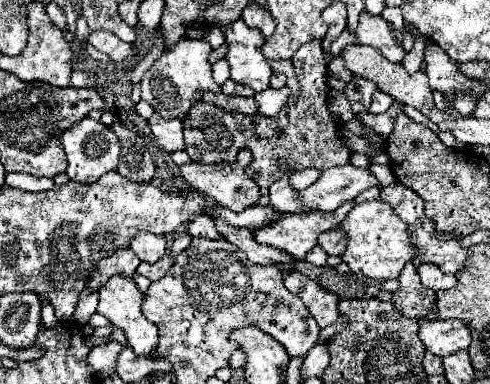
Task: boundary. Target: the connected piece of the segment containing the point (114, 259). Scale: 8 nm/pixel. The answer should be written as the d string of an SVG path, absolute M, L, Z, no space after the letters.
M118 248L118 252L114 252L108 258L102 258L98 262L98 272L94 274L94 278L90 280L90 284L86 288L98 290L114 274L122 274L122 276L130 278L136 272L138 264L140 264L140 260L138 260L138 256L134 256L134 252L130 252L130 248Z

